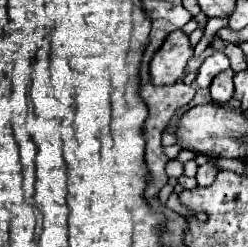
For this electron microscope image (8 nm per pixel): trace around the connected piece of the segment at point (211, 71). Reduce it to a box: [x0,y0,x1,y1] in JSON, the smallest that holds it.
[196,51,230,87]

